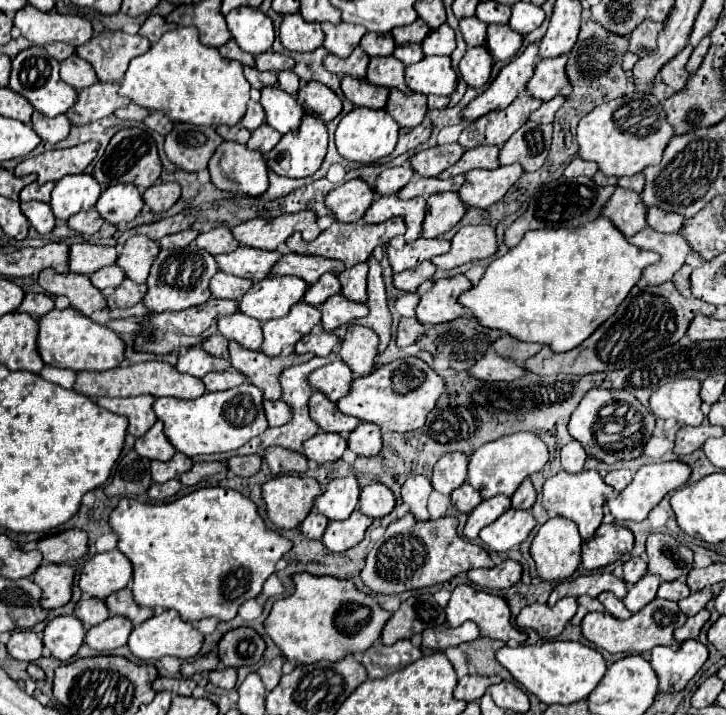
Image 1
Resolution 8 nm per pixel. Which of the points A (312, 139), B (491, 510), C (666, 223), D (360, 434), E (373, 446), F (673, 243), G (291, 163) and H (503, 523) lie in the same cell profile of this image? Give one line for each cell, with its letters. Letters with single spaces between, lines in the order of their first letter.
A G
B
C
D E
F
H

